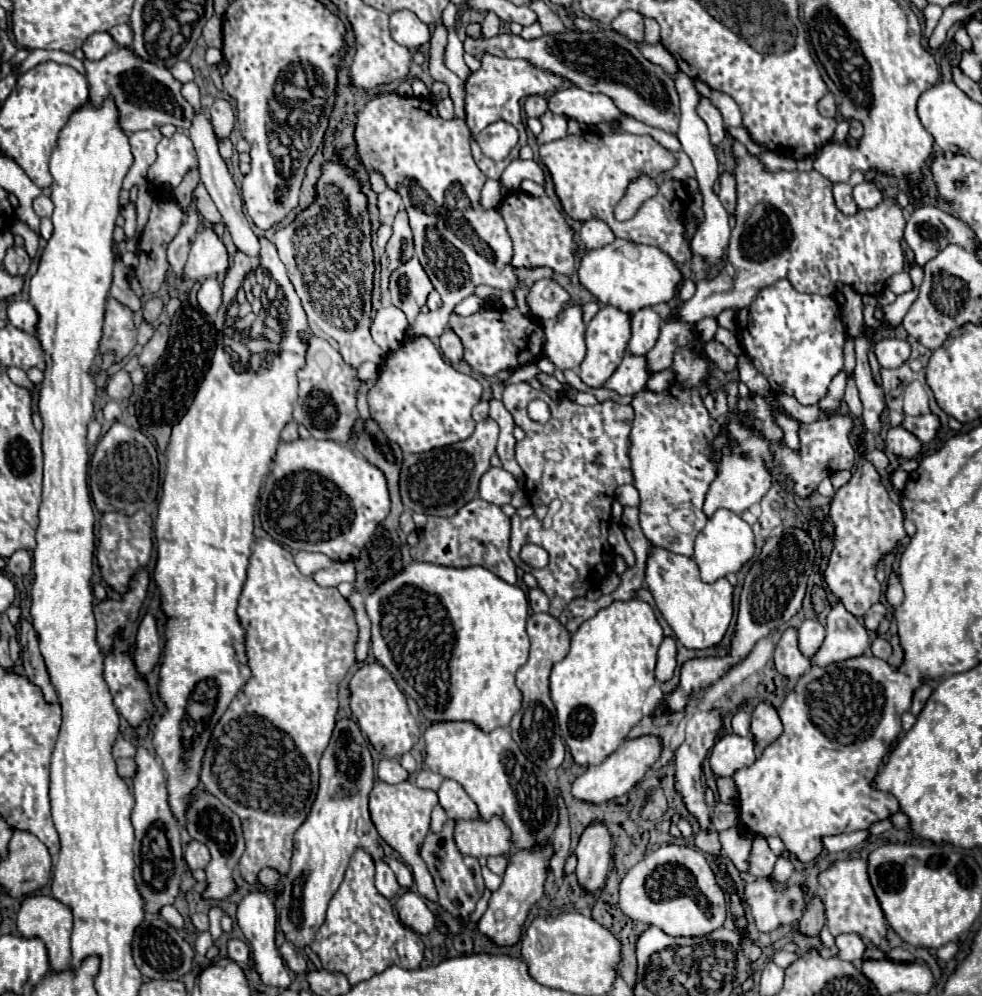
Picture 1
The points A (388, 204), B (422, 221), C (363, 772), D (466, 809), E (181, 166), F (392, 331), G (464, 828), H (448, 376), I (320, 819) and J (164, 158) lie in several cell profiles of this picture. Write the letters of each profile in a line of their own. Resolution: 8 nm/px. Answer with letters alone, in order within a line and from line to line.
A
B
C I
D
E J
F
G
H

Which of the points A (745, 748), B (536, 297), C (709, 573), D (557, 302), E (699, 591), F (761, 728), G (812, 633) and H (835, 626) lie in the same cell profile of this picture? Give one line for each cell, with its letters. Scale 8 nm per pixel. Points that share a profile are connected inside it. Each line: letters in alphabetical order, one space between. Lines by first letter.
A
B D
C
E
F
G
H

